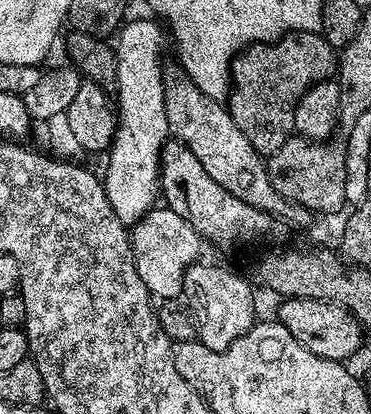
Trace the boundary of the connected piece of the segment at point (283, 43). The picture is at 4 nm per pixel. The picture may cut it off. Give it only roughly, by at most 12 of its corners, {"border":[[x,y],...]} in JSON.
{"border":[[286,32],[232,59],[225,107],[260,153],[295,132],[336,49]]}

